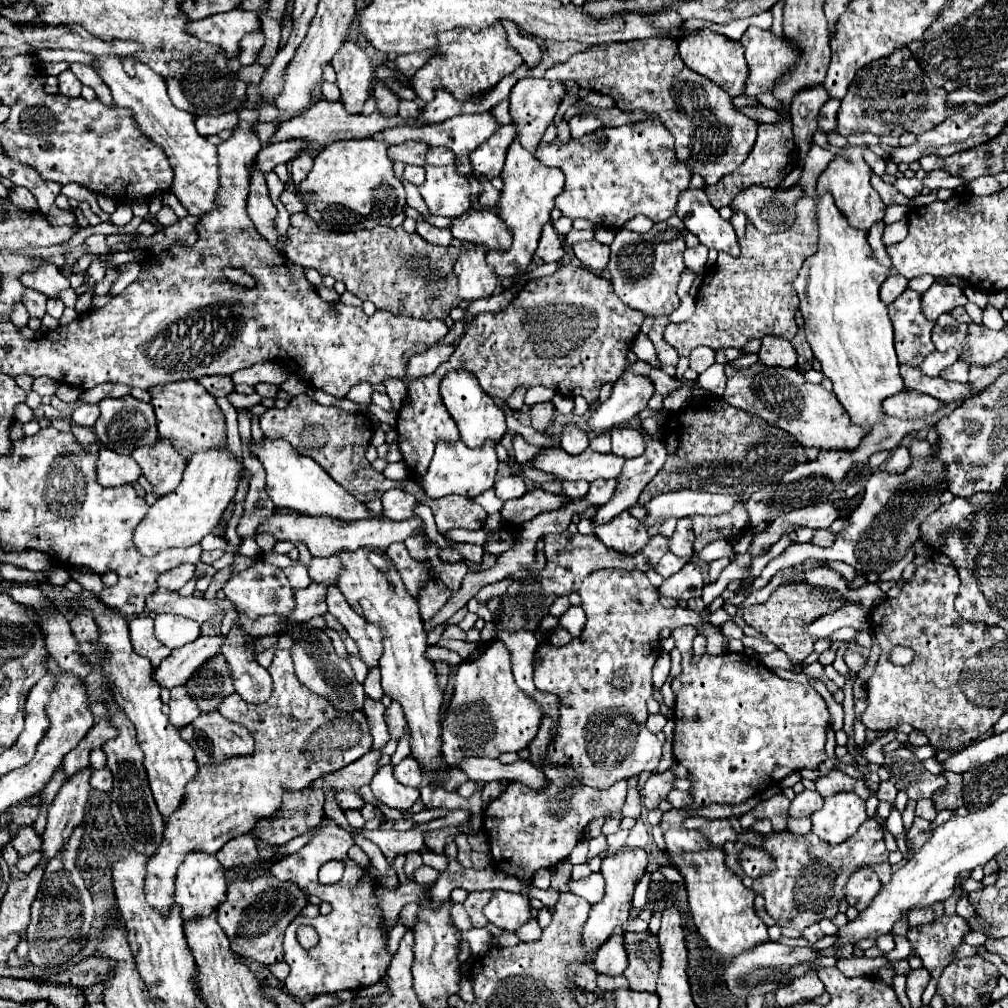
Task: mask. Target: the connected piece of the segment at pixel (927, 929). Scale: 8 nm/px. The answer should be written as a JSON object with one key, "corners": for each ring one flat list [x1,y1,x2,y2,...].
{"corners":[[944,913,942,917,934,919,932,923,924,923,924,925,916,925,916,927,910,927,910,929,908,929,906,939,910,941,912,951,920,957,922,965,930,971,930,983,928,983,924,995,922,995,922,1003,924,1003,924,1005,928,1005,930,999,934,997,936,985,938,985,938,979,940,979,940,973,944,971,944,967,946,967,948,963,952,963,952,961,956,959,954,951,956,951,960,945,964,945,964,937,966,937,968,933,970,933,968,919,966,919,966,917,960,917,958,913,952,913,952,915]]}

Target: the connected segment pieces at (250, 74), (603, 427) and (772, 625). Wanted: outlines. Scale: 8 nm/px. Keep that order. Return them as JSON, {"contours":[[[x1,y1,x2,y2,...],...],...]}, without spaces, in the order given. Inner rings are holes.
{"contours":[[[257,63,250,65,250,67,242,67,238,71,240,79,246,83,258,83,264,77,264,73,266,73,266,67,260,67]],[[628,371,614,383,610,397,604,403,596,403,586,425,590,435,602,435,616,425,630,423,642,409,646,409,648,399,654,393,654,385,648,377,632,375]],[[794,583,794,585,782,585,782,591,774,591,770,599,762,605,752,605,742,609,742,617,748,625,752,625,756,631,766,635,774,645,778,645,792,663,804,661,812,653,814,641,802,631,804,623,810,623,826,613,832,613,838,609,838,597,822,597,822,591,812,591,806,583]]]}

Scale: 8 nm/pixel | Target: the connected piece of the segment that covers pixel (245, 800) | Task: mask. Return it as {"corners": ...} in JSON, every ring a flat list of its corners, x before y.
{"corners":[[288,649,274,651,268,673,274,679,274,687,266,703,246,703,233,693,218,705,218,713,250,731,256,747,254,753,246,757,228,757,220,763,198,765,198,773,186,785,180,809,166,821,162,843,148,861,146,897,150,905,160,911,170,909,176,869,188,849,208,849,208,853,216,853,230,839,252,831,256,821,272,817,280,809,284,793,306,789,314,779,344,769,372,747,364,711,340,713,332,701,304,687,294,673,292,653]]}

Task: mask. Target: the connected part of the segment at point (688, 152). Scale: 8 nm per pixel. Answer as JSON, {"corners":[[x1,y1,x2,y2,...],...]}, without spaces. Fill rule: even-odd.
{"corners":[[652,37,652,39,636,39,636,41,626,41,626,43,610,43,610,45,598,45,590,47,584,53,576,53,570,57,566,63,556,65,546,71,548,79,560,79,560,81,574,81,582,89,588,91,598,91,598,93,608,93,618,109,630,111,630,109,644,109,648,119,662,123,676,139,674,151,676,159,690,167,694,173,704,177,706,185,718,183,720,177,732,173,738,169,748,153,754,147,756,141,756,121,742,115,734,105,732,97,720,89,714,81,708,77,688,69,684,61,678,55,676,49,676,39,668,37]]}

